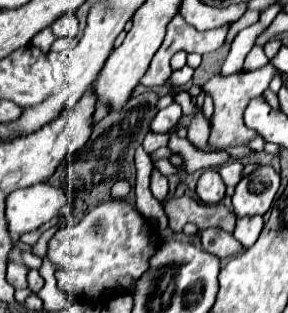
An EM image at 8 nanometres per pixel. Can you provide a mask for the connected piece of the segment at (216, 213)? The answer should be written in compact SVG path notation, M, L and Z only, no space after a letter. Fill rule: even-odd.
M181 196L181 198L169 198L167 202L163 202L163 206L169 216L169 228L173 228L175 232L181 232L181 228L187 222L193 222L199 230L213 226L225 232L235 230L237 216L231 210L227 210L223 204L207 206L189 196Z

